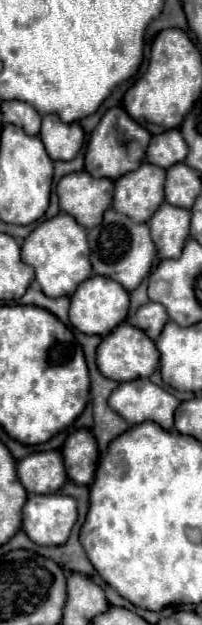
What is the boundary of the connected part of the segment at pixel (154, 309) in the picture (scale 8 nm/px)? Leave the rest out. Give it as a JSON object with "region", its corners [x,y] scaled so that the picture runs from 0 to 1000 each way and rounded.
{"region":[[[738,483],[738,486],[698,490],[668,502],[668,522],[688,528],[708,528],[748,544],[787,541],[787,534],[807,528],[807,522],[827,518],[827,512],[837,512],[827,496],[777,483]]]}

